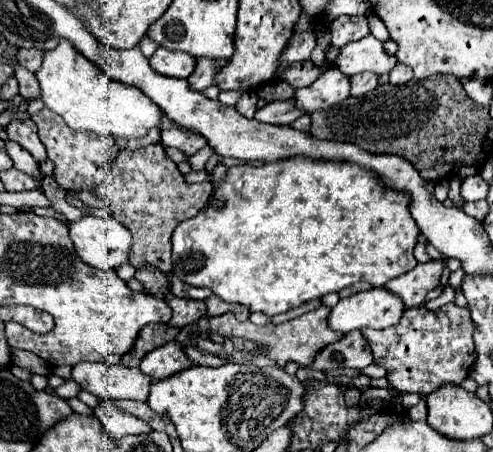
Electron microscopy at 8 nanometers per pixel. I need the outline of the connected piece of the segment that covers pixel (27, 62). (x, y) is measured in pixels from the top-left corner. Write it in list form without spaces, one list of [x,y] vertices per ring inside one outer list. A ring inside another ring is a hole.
[[[22,48],[18,50],[18,64],[30,72],[36,72],[42,66],[42,52],[38,48]]]

